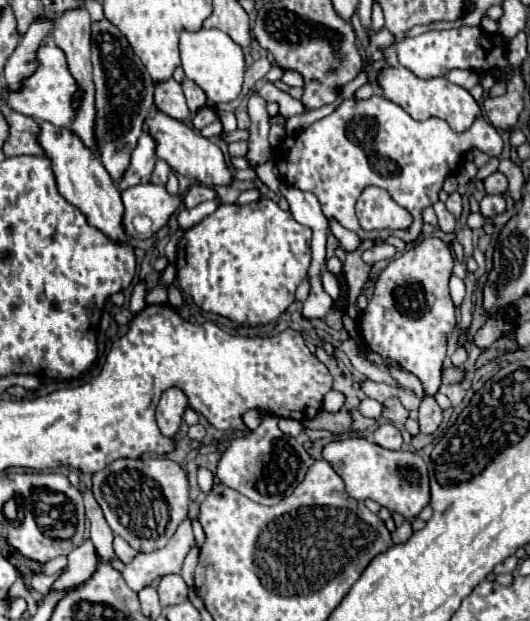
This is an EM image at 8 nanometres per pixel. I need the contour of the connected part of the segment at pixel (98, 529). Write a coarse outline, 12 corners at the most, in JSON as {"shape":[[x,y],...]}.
{"shape":[[91,490],[83,494],[99,564],[111,562],[113,532]]}

